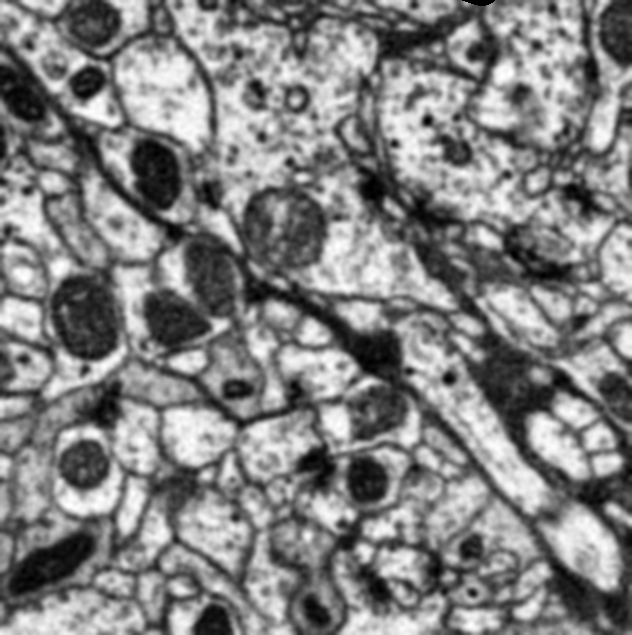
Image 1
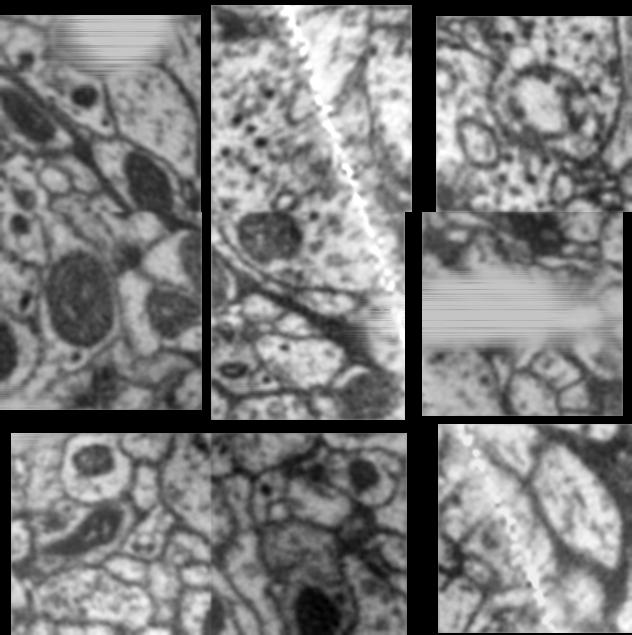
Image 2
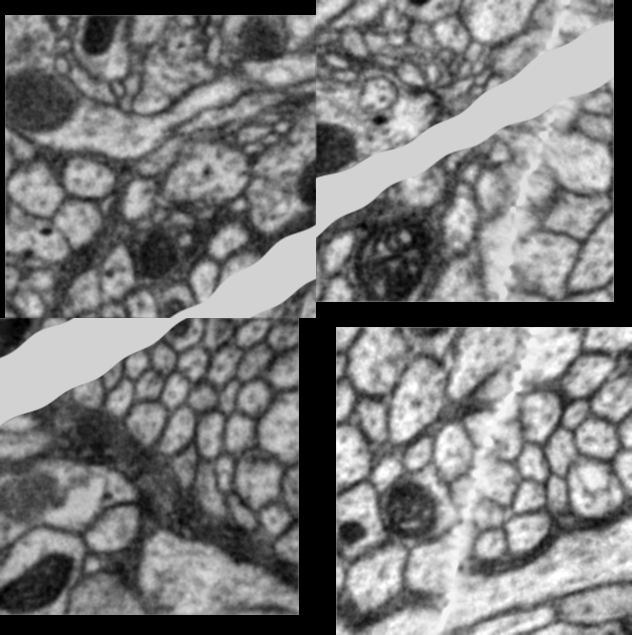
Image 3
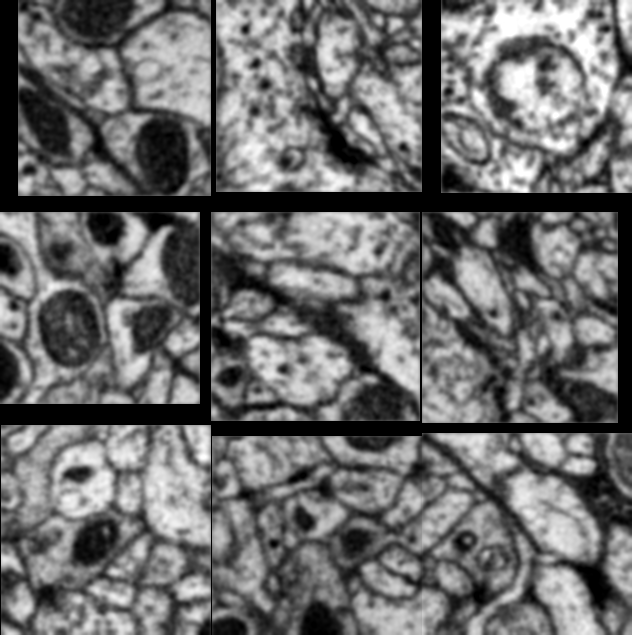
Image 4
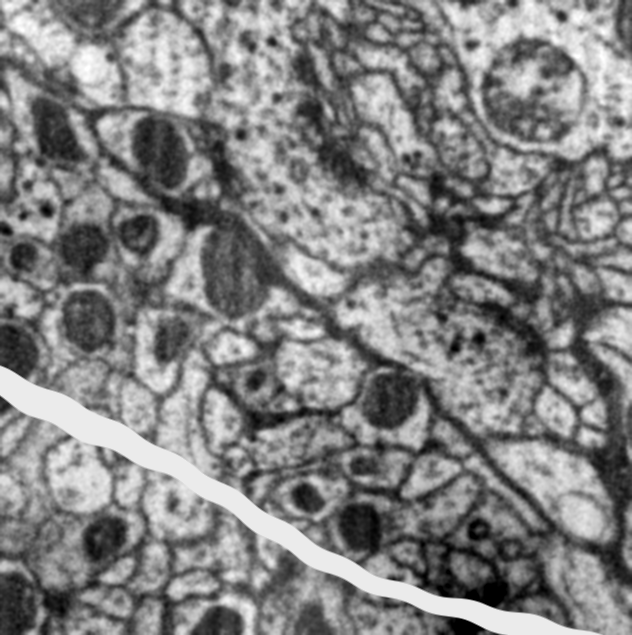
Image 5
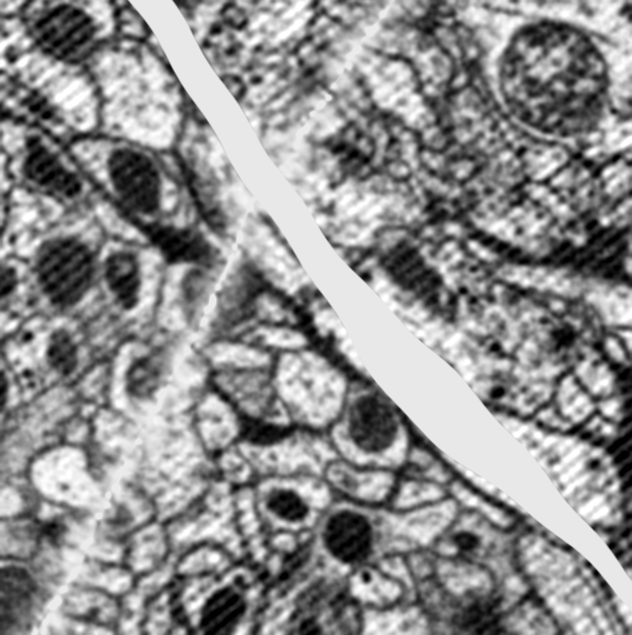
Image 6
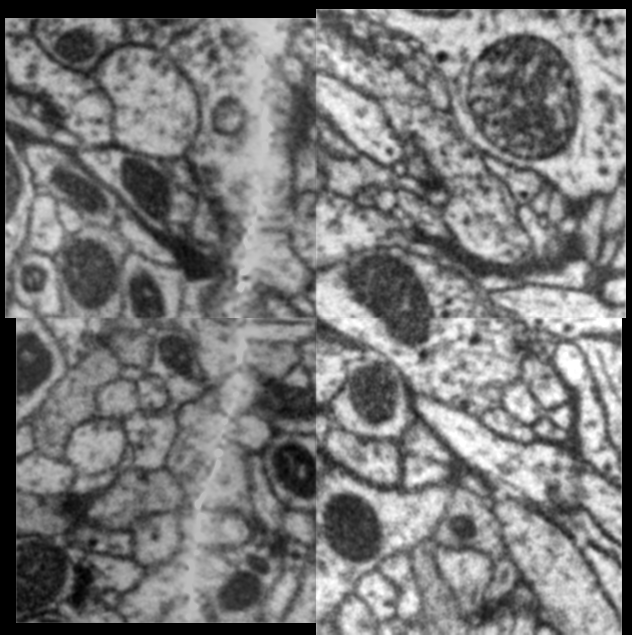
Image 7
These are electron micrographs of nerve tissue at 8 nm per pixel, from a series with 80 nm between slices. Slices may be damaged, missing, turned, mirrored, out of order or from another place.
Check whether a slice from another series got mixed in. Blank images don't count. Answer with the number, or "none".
3

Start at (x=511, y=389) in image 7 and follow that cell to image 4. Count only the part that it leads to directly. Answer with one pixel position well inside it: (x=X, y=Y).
(x=539, y=442)

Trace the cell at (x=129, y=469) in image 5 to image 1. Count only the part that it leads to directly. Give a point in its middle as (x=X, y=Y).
(x=137, y=493)

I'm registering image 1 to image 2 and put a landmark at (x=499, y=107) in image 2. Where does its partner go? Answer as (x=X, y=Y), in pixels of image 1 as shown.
(x=479, y=117)

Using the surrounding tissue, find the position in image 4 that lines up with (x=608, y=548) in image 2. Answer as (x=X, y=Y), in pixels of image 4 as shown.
(x=591, y=560)

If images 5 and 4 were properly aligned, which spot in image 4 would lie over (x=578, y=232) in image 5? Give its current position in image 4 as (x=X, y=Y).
(x=543, y=264)

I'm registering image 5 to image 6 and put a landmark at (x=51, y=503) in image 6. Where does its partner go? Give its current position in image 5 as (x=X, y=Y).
(x=62, y=500)

